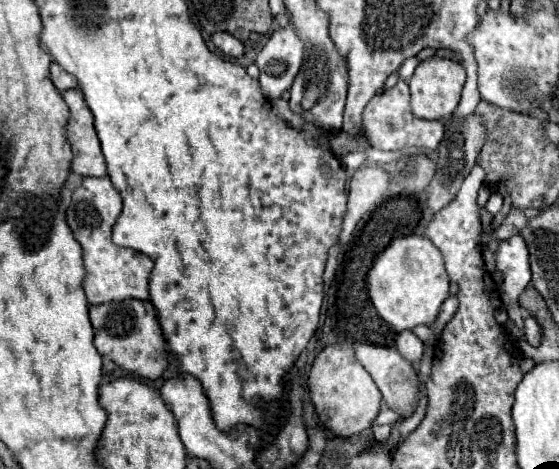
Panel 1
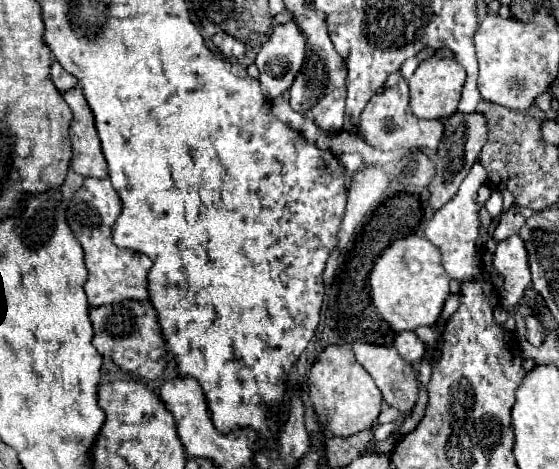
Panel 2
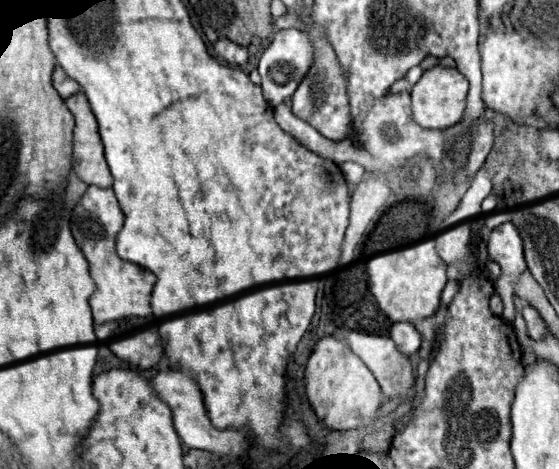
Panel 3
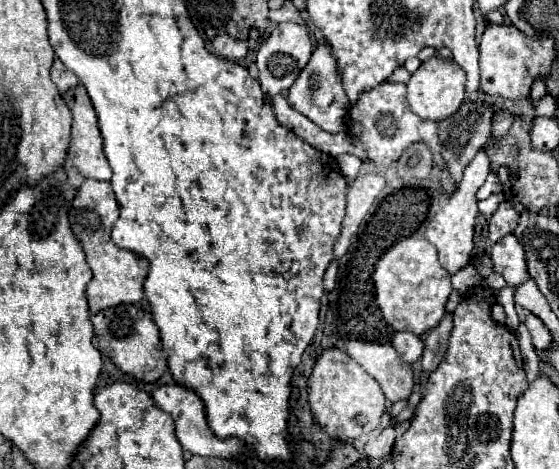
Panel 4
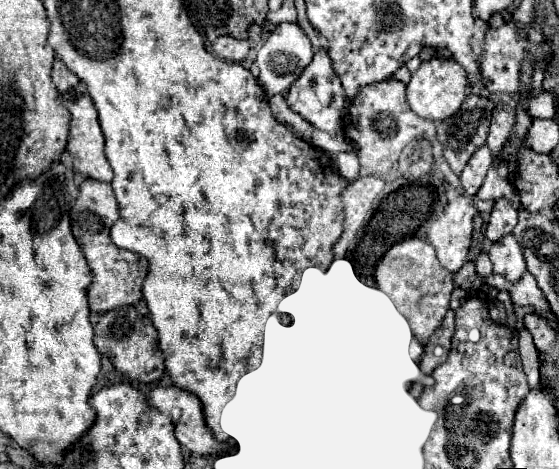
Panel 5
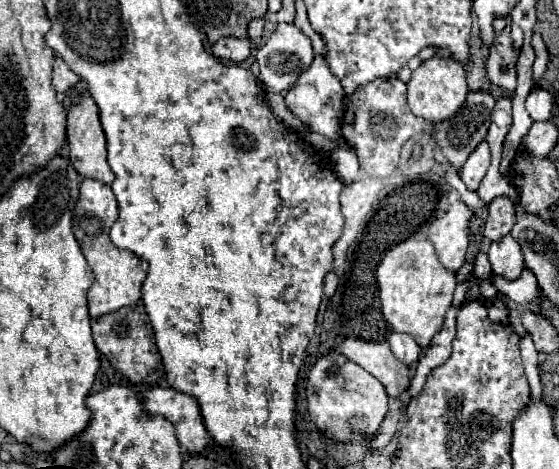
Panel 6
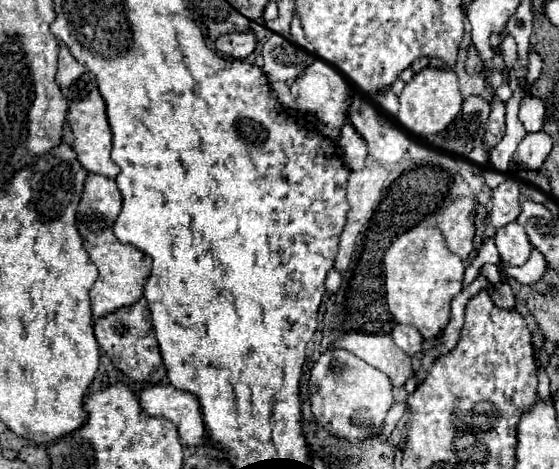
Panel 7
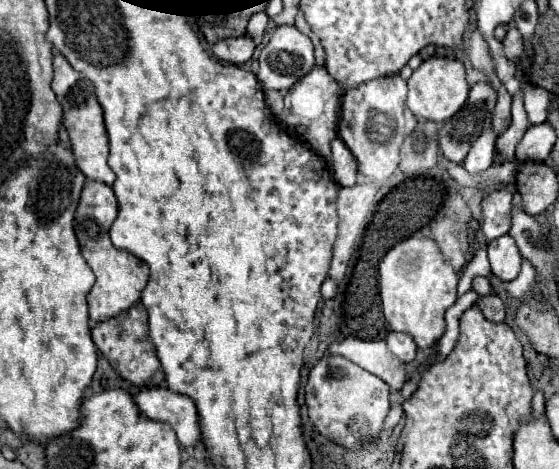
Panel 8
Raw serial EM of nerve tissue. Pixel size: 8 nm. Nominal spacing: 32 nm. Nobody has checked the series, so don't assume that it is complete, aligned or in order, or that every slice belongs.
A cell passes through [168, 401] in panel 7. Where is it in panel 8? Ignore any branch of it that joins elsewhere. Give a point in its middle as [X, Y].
[160, 405]

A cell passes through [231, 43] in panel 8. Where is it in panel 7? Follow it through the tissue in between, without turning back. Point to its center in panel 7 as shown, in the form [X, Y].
[236, 46]

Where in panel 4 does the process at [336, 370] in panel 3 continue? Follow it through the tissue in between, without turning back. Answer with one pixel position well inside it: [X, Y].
[347, 403]

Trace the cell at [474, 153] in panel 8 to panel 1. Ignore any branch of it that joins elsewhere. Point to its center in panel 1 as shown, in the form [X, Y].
[462, 461]

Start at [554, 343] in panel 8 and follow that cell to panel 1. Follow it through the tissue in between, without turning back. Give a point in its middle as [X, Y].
[531, 334]

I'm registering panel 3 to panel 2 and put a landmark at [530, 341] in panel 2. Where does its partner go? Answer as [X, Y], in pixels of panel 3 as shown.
[527, 333]

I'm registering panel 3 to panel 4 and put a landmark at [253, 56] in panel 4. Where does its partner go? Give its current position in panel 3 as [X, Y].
[255, 62]

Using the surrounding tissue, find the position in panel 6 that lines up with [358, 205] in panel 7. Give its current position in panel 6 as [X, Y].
[350, 218]

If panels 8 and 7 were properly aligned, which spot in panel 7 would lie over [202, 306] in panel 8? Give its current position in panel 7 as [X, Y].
[205, 302]

